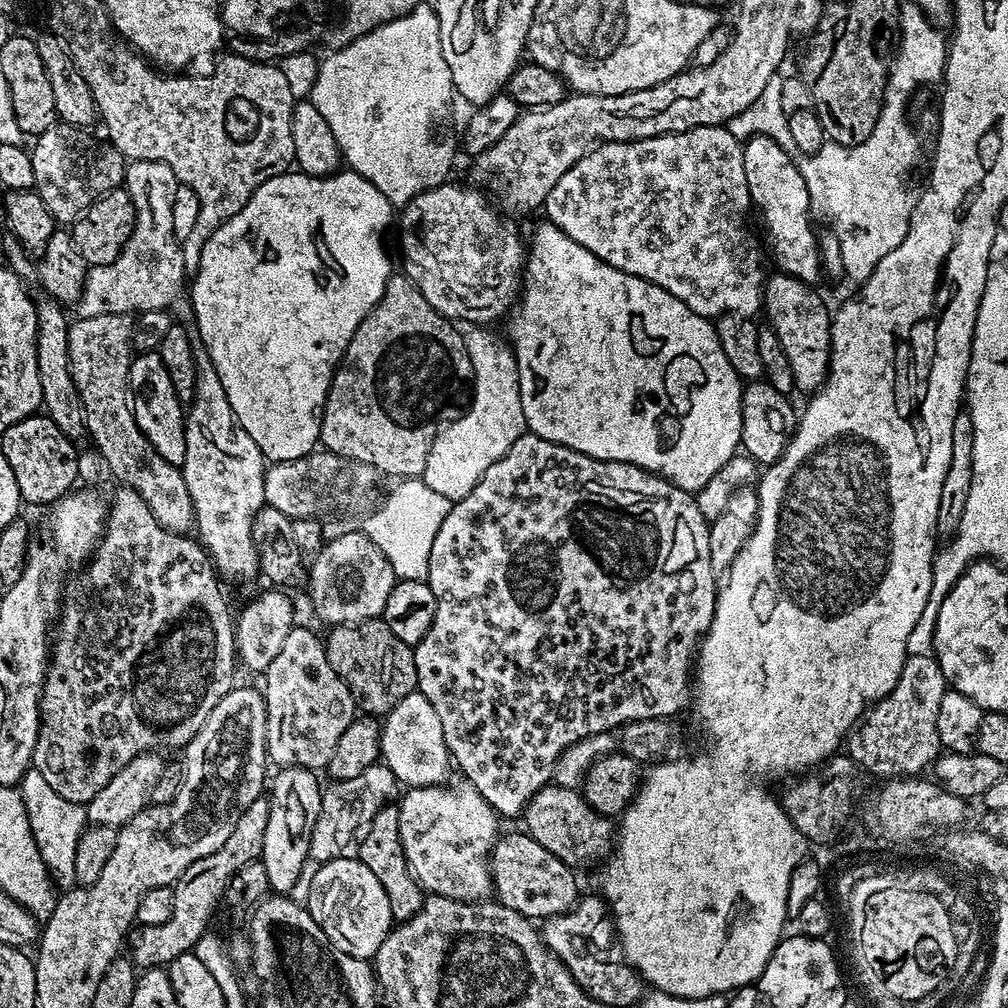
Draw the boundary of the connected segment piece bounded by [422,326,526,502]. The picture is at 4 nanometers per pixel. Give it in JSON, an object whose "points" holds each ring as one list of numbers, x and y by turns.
{"points":[[484,326,463,329,466,354,470,354,472,363,472,402,468,411,441,427,424,467,422,479,426,486,453,502,466,498,466,494,478,486,482,474,526,432,516,353,507,343,499,344,488,331]]}

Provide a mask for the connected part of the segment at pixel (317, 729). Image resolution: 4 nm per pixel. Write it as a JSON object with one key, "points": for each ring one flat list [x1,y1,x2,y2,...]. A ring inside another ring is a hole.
{"points":[[295,626,286,637,282,650,263,673,262,691,268,715,268,759,277,769,302,767,313,770,323,769,331,760,338,740,357,718,358,709,352,691,346,682,330,666,330,658,326,658,324,640,316,637,308,628]]}

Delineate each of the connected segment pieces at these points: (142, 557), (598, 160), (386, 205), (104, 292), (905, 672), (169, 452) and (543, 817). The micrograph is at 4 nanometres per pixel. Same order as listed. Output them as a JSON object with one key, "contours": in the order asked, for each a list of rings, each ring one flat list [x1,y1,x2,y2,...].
{"contours":[[[120,486,117,489,112,500,110,496,104,535,96,545,95,552,83,565,84,572,78,573,76,577,73,575,62,588,62,599,58,604,60,625,57,628,55,625,54,639,50,644,48,672,44,676,44,689,40,695,38,742,32,755,32,767,38,770,38,774,42,774,42,778,46,778,46,783,54,791,70,802,85,806,92,801,94,794,98,794,98,790,102,790,102,786,106,786,106,782,110,782,110,778,114,778,114,774,118,774,118,770,122,770,122,766,126,766,126,762,138,758,144,752,165,750,164,748,180,750,187,746,198,734,198,730,202,730,206,718,210,718,210,710,214,710,214,706,218,706,218,702,222,702,224,695,234,686,232,671,238,668,234,612,232,614,228,609,228,600,220,589,221,577,204,545,191,535,163,528,158,518,154,518,154,514,150,512,150,506,142,502,142,498,133,488]],[[715,124,714,126,698,126,694,130,685,132,651,136,645,140,609,140,595,145,581,160,574,162,574,166,570,166,570,170,566,170,566,174,562,174,562,178,558,178,554,190,550,190,550,194,544,200,542,212,543,215,548,215,545,216,547,223,558,226,558,230,562,230,570,238,574,238,574,242,578,242,578,246,586,246,586,250,590,250,590,254,594,254,602,262,606,262,626,274,634,274,638,278,662,286,662,290,674,294,674,298,686,302,686,306,690,306,690,310,694,310,694,314,709,318,719,318,725,314,752,318,757,315,756,311,758,313,761,311,764,303,766,271,764,272,764,264,760,261,761,241,758,236,758,241,756,241,755,234,748,229,748,224,744,221,748,216,748,208,750,212,750,190,746,186,744,144,736,140,734,134,728,132,727,127]],[[299,170,289,171,282,176,275,176,258,190,202,246,202,258,195,276,190,280,190,296,192,292,192,312,196,315,196,328,199,343,210,354,210,362,214,362,214,370,218,370,218,378,222,378,222,390,226,390,226,398,230,398,230,406,242,422,242,430,258,442,258,450,262,450,265,461,275,462,278,460,293,460,308,455,317,447,320,439,320,413,324,411,326,394,332,381,333,374,336,373,336,365,344,357,346,346,350,338,354,338,354,330,370,314,370,310,382,298,386,290,386,282,394,274,392,260,388,257,388,252,384,249,384,231,388,228,388,223,394,220,394,206,366,178,359,176,357,172,351,170,337,170,330,176,308,176]],[[134,160,125,167,122,187,134,202,134,230,116,261,89,267,84,289,74,305,77,317,168,310,183,292,185,295,184,249,182,241,174,234,173,221,177,183,174,170,170,170,166,162]],[[929,654,927,656,909,656,902,666,902,674,898,678,898,682,894,686,894,690,890,690,890,694,886,694,883,696,883,698,881,698,881,700,878,700,875,704,871,705,871,707,865,711,862,719,859,721,858,727,851,733,851,735,849,735,846,741,847,755,851,756,857,767,867,773,867,775,869,772,869,774,872,776,884,776,880,778,883,778,885,781,895,780,897,778,919,777,921,773,923,773,920,771,922,771,924,767,927,769,929,765,931,765,933,761,935,761,936,758,941,755,942,752,940,747,940,739,938,738,938,705,942,703,942,694,945,692,945,690,946,685,944,682,944,675,938,666,935,655]],[[159,351,133,355,128,390,132,394,134,418,142,434,146,434,150,446,154,446,154,450,158,450,158,454,162,454,166,462,177,466,183,465,186,458,186,438,184,437,186,408,176,396,174,382,170,382,170,374,166,374,166,366,162,366]],[[555,782,548,783,545,788,538,790,534,794,534,798,530,798,530,802,524,807,522,813,523,820,525,824,523,824,523,827,528,835,534,838,534,842,538,842,538,846,546,846,546,850,550,850,550,854,554,854,554,858,558,858,569,866,592,864,595,860,597,862,603,861,614,847,613,821,600,812,593,810,577,789,563,788,555,784]]]}

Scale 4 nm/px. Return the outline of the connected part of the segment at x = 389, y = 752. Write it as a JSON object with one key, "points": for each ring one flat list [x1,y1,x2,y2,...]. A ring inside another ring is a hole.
{"points":[[419,690,410,693,398,706,385,715,381,725,380,752,383,763,395,774,401,785,407,787,428,787,445,785,452,759,445,742,442,722,430,705,429,699]]}

